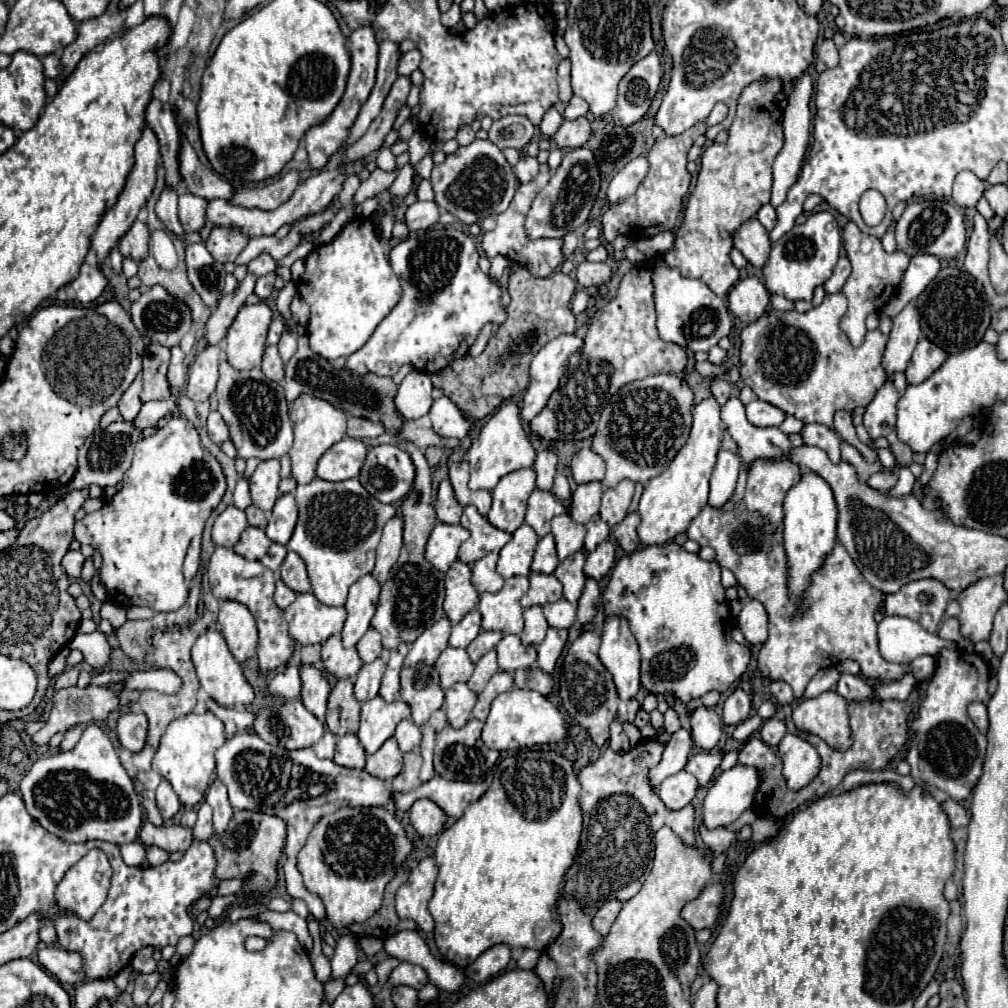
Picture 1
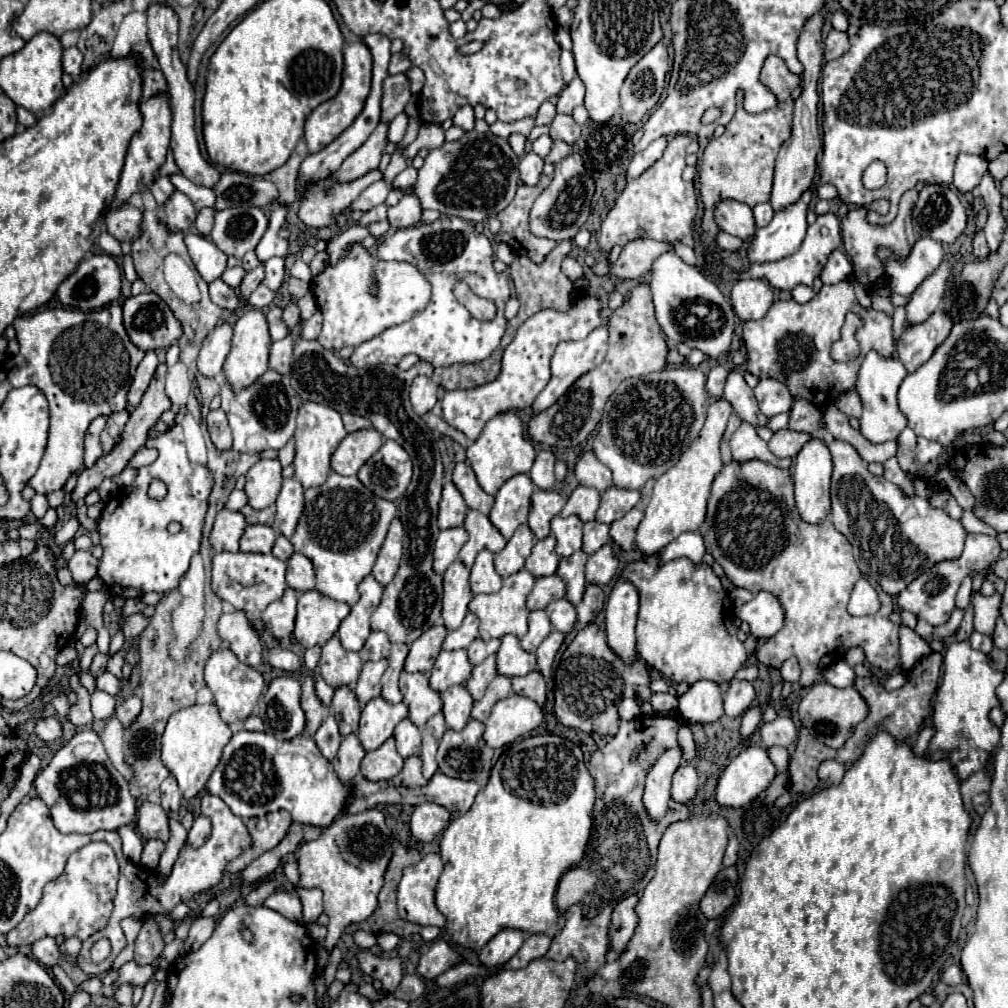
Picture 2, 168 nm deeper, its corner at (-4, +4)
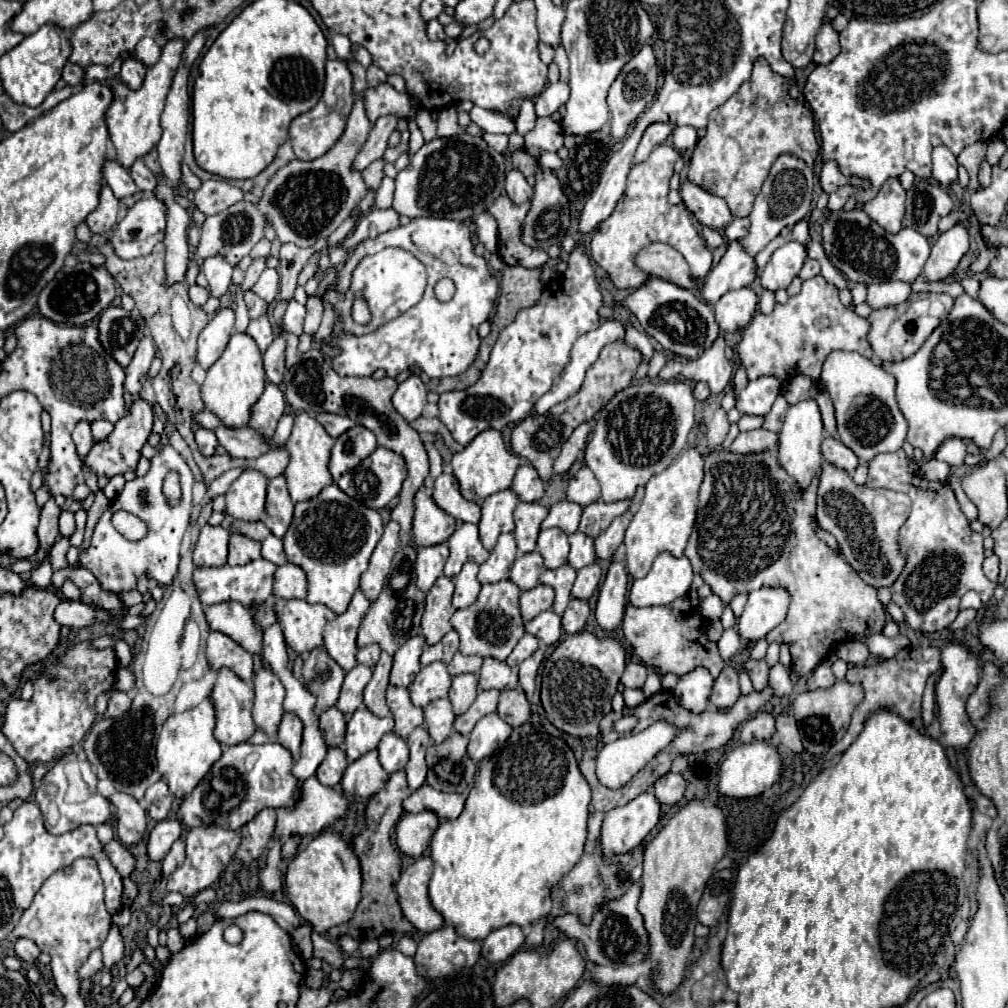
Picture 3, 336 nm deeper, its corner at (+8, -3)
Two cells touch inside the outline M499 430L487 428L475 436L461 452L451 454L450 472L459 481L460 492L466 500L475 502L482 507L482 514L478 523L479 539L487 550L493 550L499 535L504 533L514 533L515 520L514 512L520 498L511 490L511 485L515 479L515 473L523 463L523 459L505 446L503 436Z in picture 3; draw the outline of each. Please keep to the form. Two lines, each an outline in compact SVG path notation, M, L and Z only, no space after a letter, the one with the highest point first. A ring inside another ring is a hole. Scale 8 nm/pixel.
M487 428L475 436L461 452L450 455L450 458L453 459L451 460L453 468L450 468L450 472L459 481L462 496L466 500L475 502L479 507L482 507L484 500L491 494L511 487L515 473L518 472L518 468L524 461L512 450L508 450L501 434L499 430Z
M507 488L491 494L482 504L482 514L478 523L479 539L487 550L493 550L499 535L514 533L514 512L520 498Z

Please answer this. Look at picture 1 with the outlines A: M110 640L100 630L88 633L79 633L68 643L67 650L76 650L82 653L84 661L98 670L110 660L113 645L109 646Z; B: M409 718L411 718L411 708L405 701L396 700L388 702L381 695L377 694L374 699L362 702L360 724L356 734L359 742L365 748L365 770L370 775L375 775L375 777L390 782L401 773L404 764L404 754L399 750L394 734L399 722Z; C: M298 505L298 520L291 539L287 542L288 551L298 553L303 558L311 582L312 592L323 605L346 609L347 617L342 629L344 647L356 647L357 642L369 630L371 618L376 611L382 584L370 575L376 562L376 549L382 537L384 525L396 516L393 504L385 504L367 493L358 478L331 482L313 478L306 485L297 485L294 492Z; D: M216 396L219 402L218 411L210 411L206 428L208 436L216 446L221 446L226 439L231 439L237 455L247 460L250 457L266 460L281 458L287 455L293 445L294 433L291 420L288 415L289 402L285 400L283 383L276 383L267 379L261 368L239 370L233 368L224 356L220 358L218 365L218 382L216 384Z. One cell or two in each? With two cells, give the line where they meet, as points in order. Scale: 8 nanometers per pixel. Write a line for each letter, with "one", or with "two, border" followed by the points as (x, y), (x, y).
A: one
B: two, border (393, 736), (388, 738), (376, 750), (366, 755)
C: two, border (369, 574), (361, 576), (347, 590), (344, 606)
D: two, border (218, 411), (224, 424), (230, 437)

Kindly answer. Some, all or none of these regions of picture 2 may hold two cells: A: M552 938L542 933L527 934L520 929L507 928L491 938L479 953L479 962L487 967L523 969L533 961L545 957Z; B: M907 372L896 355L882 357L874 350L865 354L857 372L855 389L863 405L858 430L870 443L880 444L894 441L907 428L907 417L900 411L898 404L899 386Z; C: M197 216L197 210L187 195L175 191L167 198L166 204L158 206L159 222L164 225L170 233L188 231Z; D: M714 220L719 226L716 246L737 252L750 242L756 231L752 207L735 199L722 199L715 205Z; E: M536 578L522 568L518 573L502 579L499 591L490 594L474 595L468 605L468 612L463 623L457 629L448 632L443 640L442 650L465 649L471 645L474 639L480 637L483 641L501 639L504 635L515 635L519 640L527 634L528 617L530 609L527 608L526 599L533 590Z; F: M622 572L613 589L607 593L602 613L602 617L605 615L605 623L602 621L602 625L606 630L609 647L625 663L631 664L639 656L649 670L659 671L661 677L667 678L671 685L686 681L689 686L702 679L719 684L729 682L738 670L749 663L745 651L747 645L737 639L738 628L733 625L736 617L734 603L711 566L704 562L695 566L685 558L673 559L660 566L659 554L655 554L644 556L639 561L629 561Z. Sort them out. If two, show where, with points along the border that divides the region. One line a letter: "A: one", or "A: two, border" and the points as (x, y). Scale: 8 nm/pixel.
A: two, border (527, 934), (518, 949), (502, 966)
B: one
C: one
D: two, border (720, 230), (738, 236), (745, 244)
E: two, border (468, 612), (472, 612), (478, 619), (478, 636)
F: two, border (621, 577), (626, 578), (638, 593), (639, 606), (635, 622), (635, 649), (638, 655)

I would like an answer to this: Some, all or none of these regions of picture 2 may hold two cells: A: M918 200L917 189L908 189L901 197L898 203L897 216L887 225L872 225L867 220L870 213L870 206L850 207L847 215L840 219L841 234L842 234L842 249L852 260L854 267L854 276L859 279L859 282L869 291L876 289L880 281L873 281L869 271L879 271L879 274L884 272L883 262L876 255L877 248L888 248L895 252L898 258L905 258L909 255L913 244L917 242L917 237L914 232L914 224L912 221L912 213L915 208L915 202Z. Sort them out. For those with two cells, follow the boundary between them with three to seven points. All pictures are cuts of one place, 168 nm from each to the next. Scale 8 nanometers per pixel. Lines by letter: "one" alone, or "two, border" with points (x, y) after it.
A: one

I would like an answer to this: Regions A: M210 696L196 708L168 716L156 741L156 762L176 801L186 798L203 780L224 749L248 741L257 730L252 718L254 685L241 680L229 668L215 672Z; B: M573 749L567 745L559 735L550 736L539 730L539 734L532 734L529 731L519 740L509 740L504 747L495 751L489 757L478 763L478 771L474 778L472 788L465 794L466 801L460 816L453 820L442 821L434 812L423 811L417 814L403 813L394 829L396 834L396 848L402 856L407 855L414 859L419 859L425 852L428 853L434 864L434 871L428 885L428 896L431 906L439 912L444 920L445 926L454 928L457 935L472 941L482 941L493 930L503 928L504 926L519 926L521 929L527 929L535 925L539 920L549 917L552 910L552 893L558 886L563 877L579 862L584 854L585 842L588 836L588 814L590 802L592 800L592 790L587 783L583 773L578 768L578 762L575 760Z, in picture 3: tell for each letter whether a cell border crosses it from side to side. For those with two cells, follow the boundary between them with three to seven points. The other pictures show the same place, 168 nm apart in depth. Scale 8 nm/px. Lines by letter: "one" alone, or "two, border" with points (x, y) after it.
A: two, border (209, 697), (211, 707), (214, 710), (214, 738), (223, 749)
B: two, border (441, 820), (432, 833), (428, 850)

